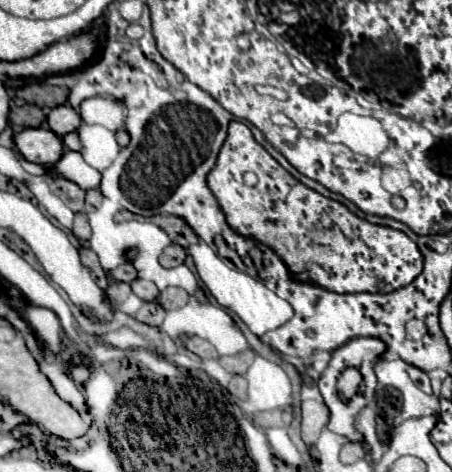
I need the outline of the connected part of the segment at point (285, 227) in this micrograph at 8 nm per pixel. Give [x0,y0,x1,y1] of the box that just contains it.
[206,121,422,293]

